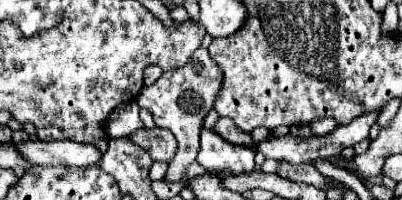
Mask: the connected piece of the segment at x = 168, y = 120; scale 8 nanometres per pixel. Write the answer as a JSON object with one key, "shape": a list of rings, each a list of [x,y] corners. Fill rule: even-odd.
{"shape":[[[199,48],[193,54],[193,60],[187,62],[187,66],[183,66],[183,70],[163,72],[161,78],[153,86],[143,88],[141,94],[137,96],[139,106],[147,108],[153,114],[155,124],[159,128],[171,130],[177,138],[177,154],[169,164],[165,182],[179,182],[183,178],[183,172],[187,170],[187,166],[191,162],[195,162],[203,120],[209,114],[209,110],[213,108],[217,94],[221,90],[221,84],[223,84],[221,68],[215,64],[215,60],[209,56],[209,52],[205,48]]]}

